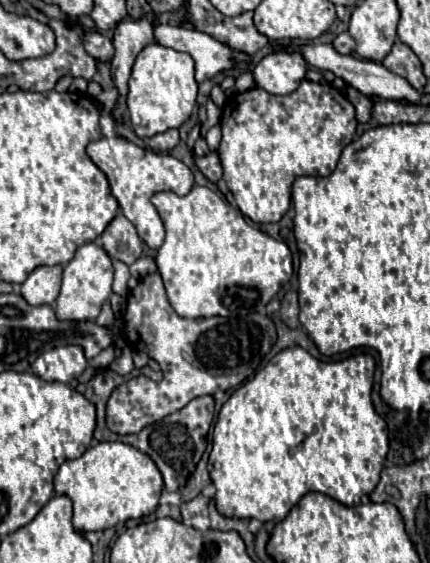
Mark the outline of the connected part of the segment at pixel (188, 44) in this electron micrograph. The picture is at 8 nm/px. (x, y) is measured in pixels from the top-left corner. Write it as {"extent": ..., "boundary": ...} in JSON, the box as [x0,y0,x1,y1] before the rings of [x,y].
{"extent":[154,25,250,83],"boundary":[[[156,25],[154,35],[160,45],[184,51],[194,59],[198,71],[198,83],[212,79],[232,67],[248,69],[250,63],[248,55],[232,51],[228,45],[222,45],[220,41],[212,39],[202,31],[172,27],[172,25]]]}

